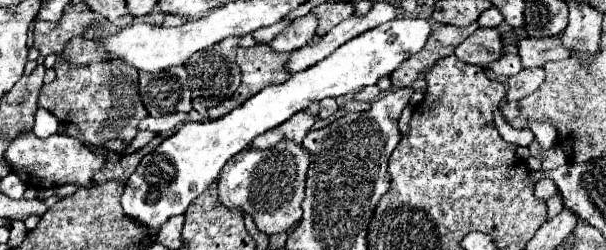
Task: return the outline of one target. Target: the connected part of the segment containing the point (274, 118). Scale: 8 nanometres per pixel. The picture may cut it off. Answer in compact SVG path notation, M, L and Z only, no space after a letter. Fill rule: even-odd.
M400 16L386 24L380 24L364 34L342 44L324 60L316 62L308 70L294 74L284 84L266 86L256 96L234 108L230 114L210 120L210 122L184 122L176 134L166 138L156 150L146 154L138 168L128 178L122 208L124 214L136 218L144 226L150 228L152 234L158 232L166 218L184 214L190 202L214 182L222 170L222 166L240 150L248 148L252 138L272 130L274 126L286 122L296 112L306 110L310 104L320 102L324 98L338 98L348 92L362 90L370 84L376 84L382 76L388 76L398 68L406 58L422 50L430 36L430 22L424 18Z

